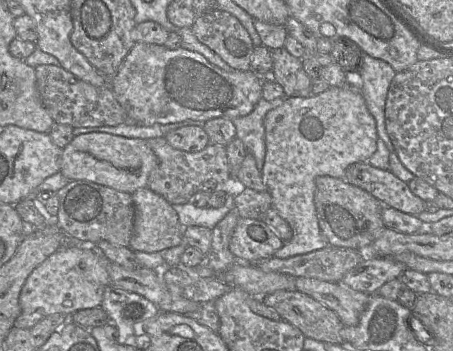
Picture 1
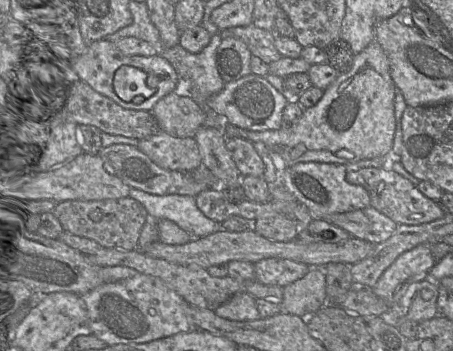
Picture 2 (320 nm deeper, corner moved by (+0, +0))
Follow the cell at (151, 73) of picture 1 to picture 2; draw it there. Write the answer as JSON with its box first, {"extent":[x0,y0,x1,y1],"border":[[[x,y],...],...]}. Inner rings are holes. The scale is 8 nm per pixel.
{"extent":[207,74,290,130],"border":[[[249,74],[236,81],[225,83],[222,90],[207,100],[207,106],[232,126],[250,130],[278,130],[284,125],[283,110],[290,98],[277,91],[264,77]]]}

